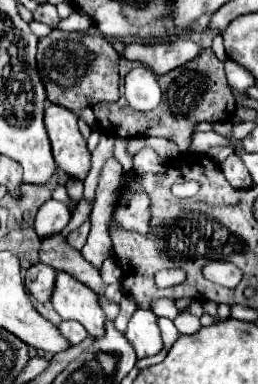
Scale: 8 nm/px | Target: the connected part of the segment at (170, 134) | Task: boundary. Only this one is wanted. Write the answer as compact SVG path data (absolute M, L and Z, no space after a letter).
M210 47L202 49L202 53L194 59L188 61L186 65L166 73L160 77L160 89L164 89L164 97L162 103L154 109L154 111L134 111L126 105L126 99L120 97L116 103L98 103L94 105L94 113L98 117L98 125L104 133L112 135L112 137L132 137L132 135L156 135L156 137L166 137L170 141L174 141L180 149L180 153L188 153L188 145L190 145L190 137L192 137L192 125L198 121L230 121L234 117L236 111L236 101L232 95L232 89L226 81L224 75L224 63L216 59L216 55L212 53Z

